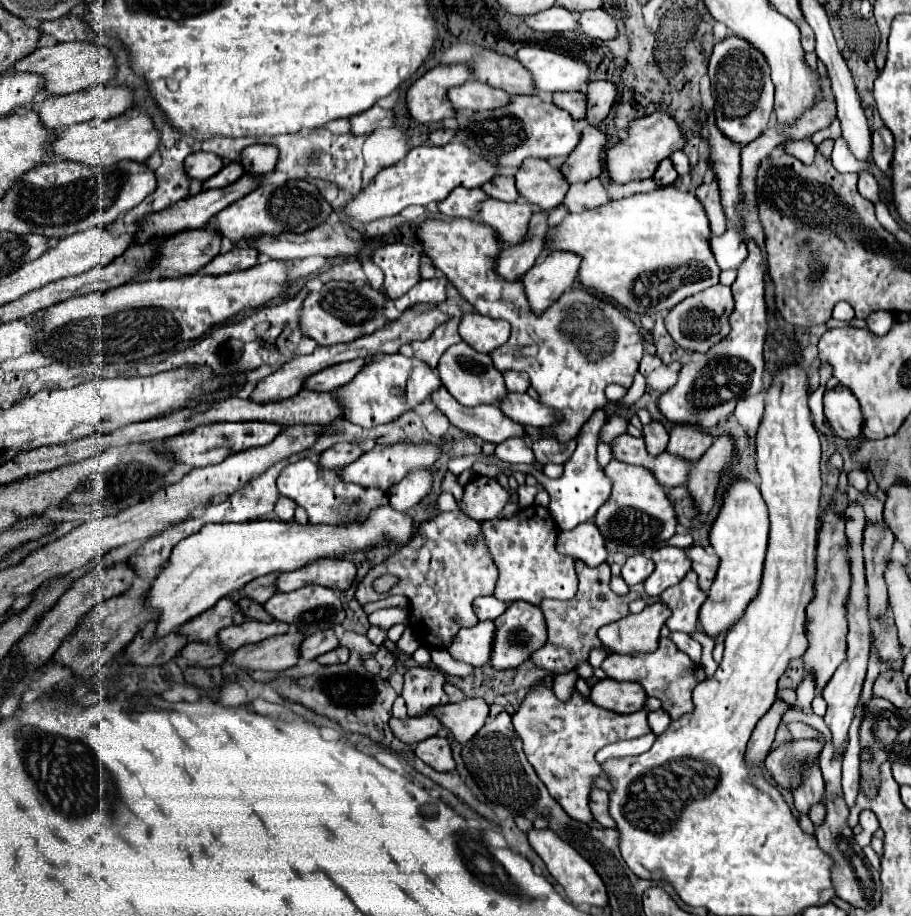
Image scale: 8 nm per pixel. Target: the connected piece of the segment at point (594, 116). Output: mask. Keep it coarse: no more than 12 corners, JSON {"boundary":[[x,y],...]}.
{"boundary":[[590,81],[588,121],[598,125],[618,101],[612,81]]}

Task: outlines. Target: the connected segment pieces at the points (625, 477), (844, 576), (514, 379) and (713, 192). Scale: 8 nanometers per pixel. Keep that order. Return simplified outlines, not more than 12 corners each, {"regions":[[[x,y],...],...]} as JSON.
{"regions":[[[612,459],[596,513],[608,551],[636,555],[676,533],[668,489]],[[844,513],[820,515],[804,665],[818,691],[846,657]],[[504,373],[508,391],[526,393],[526,373]],[[718,181],[702,183],[696,197],[702,201],[712,235],[726,231],[726,215]]]}

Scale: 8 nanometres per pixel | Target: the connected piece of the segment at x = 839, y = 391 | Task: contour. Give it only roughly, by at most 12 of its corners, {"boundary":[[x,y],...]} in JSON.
{"boundary":[[842,385],[824,393],[824,415],[838,437],[862,435],[862,409]]}

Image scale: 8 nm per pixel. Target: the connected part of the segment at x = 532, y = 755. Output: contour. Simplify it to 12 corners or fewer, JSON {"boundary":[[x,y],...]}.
{"boundary":[[542,679],[512,715],[530,765],[580,823],[604,745],[650,733]]}

